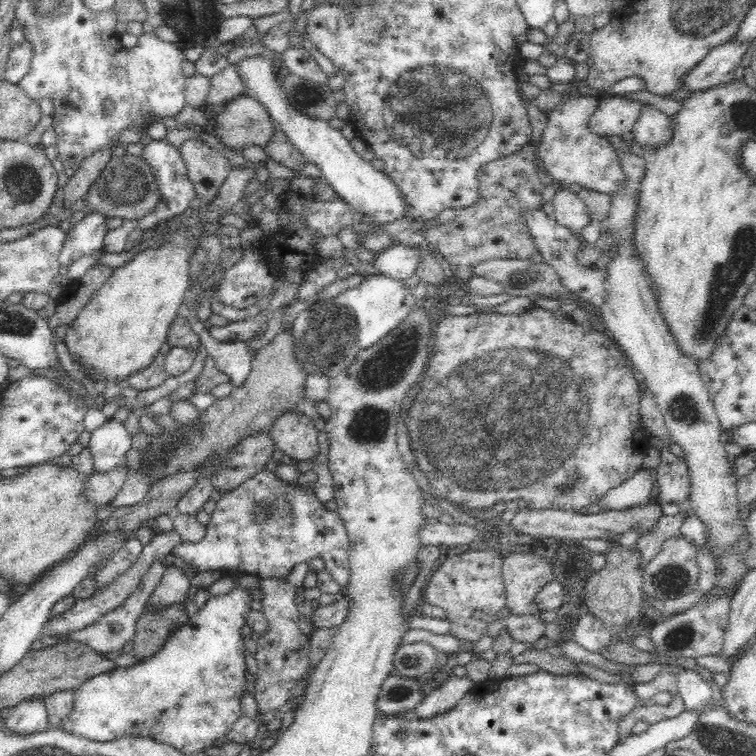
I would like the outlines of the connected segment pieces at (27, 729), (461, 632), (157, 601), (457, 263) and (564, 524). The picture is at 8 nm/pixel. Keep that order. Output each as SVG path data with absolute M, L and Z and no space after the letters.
M28 699L9 708L9 715L4 720L11 732L34 734L50 728L46 705L40 699Z
M486 548L470 549L465 553L455 555L446 552L436 564L422 592L426 603L439 606L445 610L445 618L450 623L450 632L458 639L464 640L467 648L485 634L487 622L474 619L472 612L482 610L484 614L496 614L505 607L505 588L502 572L503 559L499 553Z
M176 566L168 567L163 572L162 578L153 590L145 608L155 611L174 603L184 602L188 589L191 587L190 579L183 569Z
M528 142L524 147L510 156L493 160L483 164L478 169L479 199L473 205L456 209L455 217L445 223L434 222L423 228L423 235L432 249L439 252L450 265L452 273L463 280L473 278L473 269L476 264L496 258L531 259L537 251L537 246L522 217L524 210L536 210L543 204L543 188L540 175L534 160L534 147Z
M652 502L639 507L630 507L624 510L607 510L601 513L587 513L579 511L560 510L556 508L534 509L526 508L516 511L512 518L512 526L518 532L532 537L570 538L582 540L583 538L603 538L605 536L618 537L630 530L638 530L639 536L644 536L656 526L657 520L662 516L660 504Z

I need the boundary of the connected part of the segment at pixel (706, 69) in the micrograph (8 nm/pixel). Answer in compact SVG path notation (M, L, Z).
M730 40L718 48L712 48L698 64L683 76L683 88L701 91L736 79L734 71L746 54L749 44Z

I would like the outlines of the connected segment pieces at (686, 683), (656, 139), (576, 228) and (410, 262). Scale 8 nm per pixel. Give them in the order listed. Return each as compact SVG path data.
M691 669L680 670L676 677L677 691L684 701L685 710L702 710L712 702L711 682Z
M642 104L632 132L644 149L655 149L670 140L672 127L671 116L654 106Z
M559 187L553 196L555 220L580 237L580 232L591 221L585 202L568 187Z
M395 243L385 250L377 251L371 265L378 275L404 281L416 274L420 260L422 260L420 251L408 245Z

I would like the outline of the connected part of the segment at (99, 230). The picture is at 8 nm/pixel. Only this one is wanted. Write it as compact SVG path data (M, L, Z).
M92 210L66 232L65 242L59 255L59 262L69 267L80 258L104 249L104 237L108 229L103 212Z

